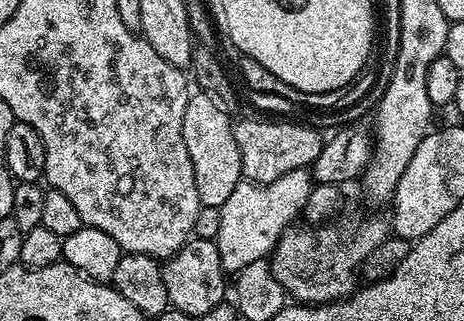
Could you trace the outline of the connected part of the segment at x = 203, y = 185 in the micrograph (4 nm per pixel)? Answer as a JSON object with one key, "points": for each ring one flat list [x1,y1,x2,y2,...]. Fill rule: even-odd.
{"points":[[190,96,187,111,183,111,183,143,187,143,187,155,191,155,191,167,195,167,195,191,199,191,199,199,207,207,220,209,243,179,233,127,230,114,219,111,211,99]]}

